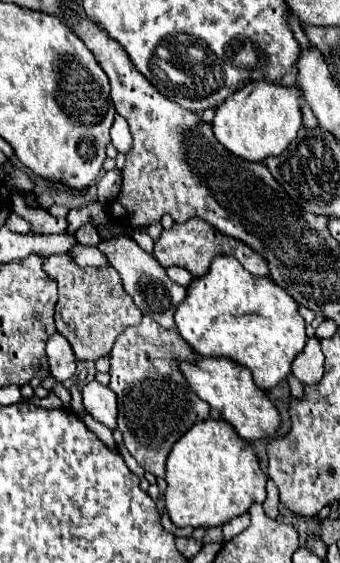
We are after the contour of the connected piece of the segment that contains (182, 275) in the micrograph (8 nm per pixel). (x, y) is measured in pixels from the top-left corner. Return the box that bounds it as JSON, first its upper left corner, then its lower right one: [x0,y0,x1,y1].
[166,266,194,288]

